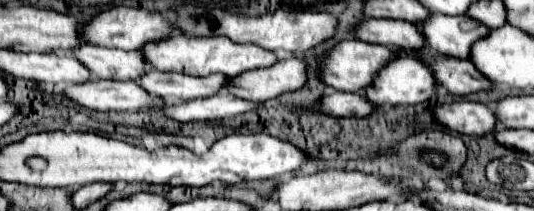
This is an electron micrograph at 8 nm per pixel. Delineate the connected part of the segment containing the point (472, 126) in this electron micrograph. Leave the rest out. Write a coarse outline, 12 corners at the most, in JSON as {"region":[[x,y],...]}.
{"region":[[478,102],[436,106],[440,124],[460,134],[500,130],[494,110]]}

